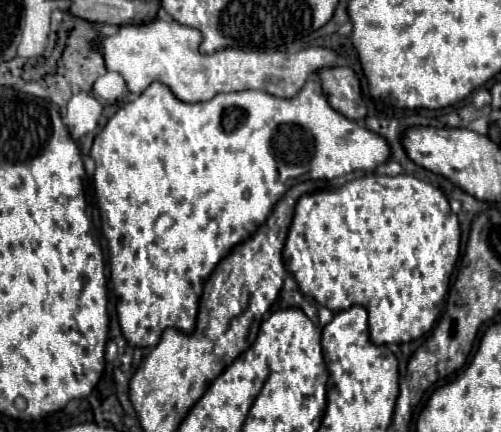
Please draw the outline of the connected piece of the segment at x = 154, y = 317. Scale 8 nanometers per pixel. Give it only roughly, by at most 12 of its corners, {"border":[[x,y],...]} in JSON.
{"border":[[318,80],[186,104],[154,82],[90,150],[130,346],[296,182],[390,144]]}

